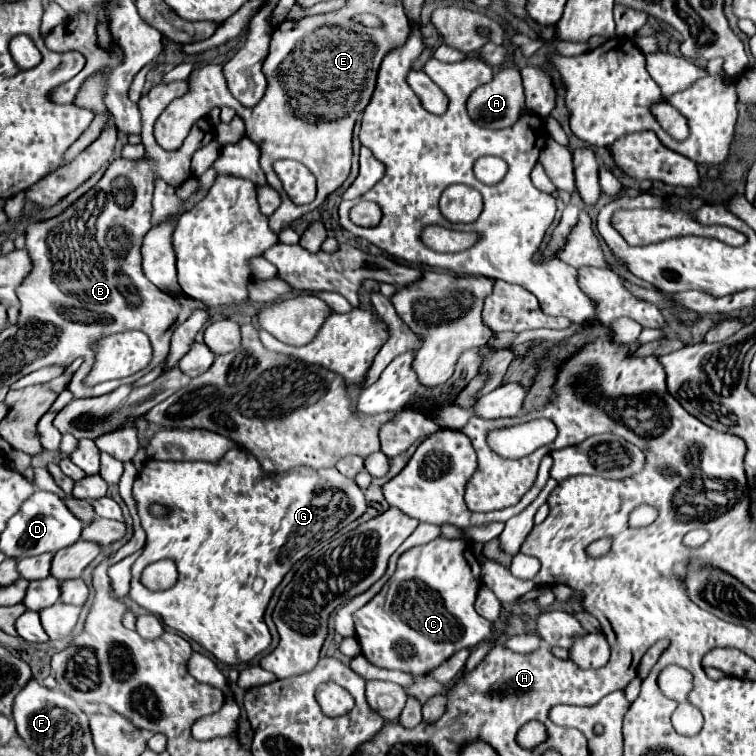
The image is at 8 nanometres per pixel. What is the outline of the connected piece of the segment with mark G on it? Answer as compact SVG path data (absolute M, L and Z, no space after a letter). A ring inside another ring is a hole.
M239 447L227 451L221 463L211 467L211 471L209 465L147 459L135 479L133 499L137 501L137 511L147 541L141 557L131 569L133 581L129 597L149 613L159 615L165 625L197 641L203 649L227 665L247 663L269 647L271 635L263 621L263 613L275 587L283 581L287 571L321 539L333 537L345 525L357 521L369 507L365 493L359 489L355 479L341 475L335 467L299 467L289 473L271 475L261 469L259 461L251 453ZM151 503L161 503L169 507L171 513L163 519L157 519L149 513ZM161 559L175 561L179 579L171 589L151 591L141 583L141 573L147 565ZM257 579L263 581L261 589L255 587Z

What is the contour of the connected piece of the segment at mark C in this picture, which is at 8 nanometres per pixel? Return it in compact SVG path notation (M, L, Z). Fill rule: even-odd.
M437 537L425 545L417 545L409 551L405 551L399 561L393 577L387 581L387 585L367 603L363 605L355 615L355 635L361 645L363 655L369 663L383 667L383 669L399 669L409 671L415 675L415 685L407 687L407 695L415 695L421 703L425 703L431 695L443 693L443 685L427 677L425 673L437 665L441 665L445 659L449 659L453 653L461 649L477 647L481 641L485 641L493 629L491 621L483 619L475 611L475 599L477 589L481 587L479 577L479 559L475 557L471 543L463 539L445 539ZM397 617L405 623L405 627L397 627Z

